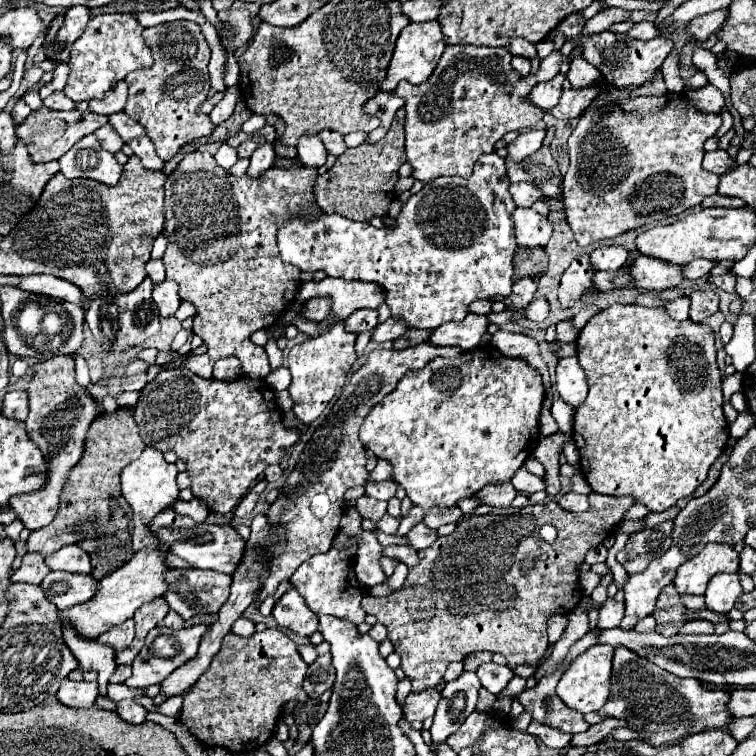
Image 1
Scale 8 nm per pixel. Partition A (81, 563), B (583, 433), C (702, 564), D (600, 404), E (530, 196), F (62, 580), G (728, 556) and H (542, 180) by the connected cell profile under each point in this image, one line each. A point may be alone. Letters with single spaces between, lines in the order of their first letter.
A
B D
C G
E
F
H

